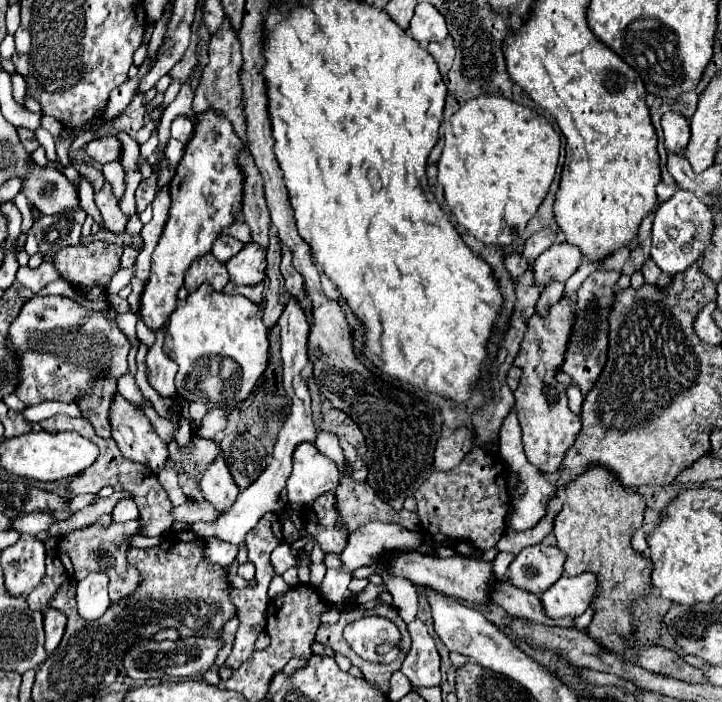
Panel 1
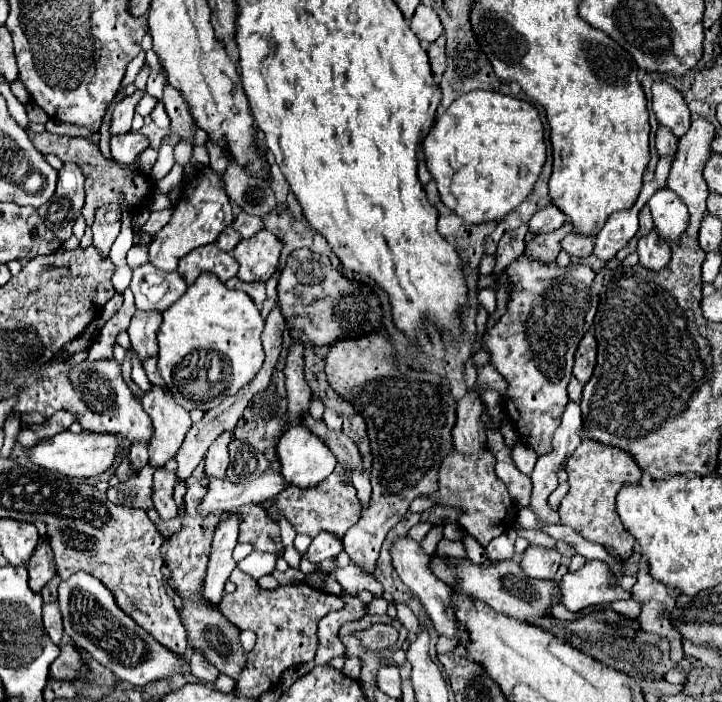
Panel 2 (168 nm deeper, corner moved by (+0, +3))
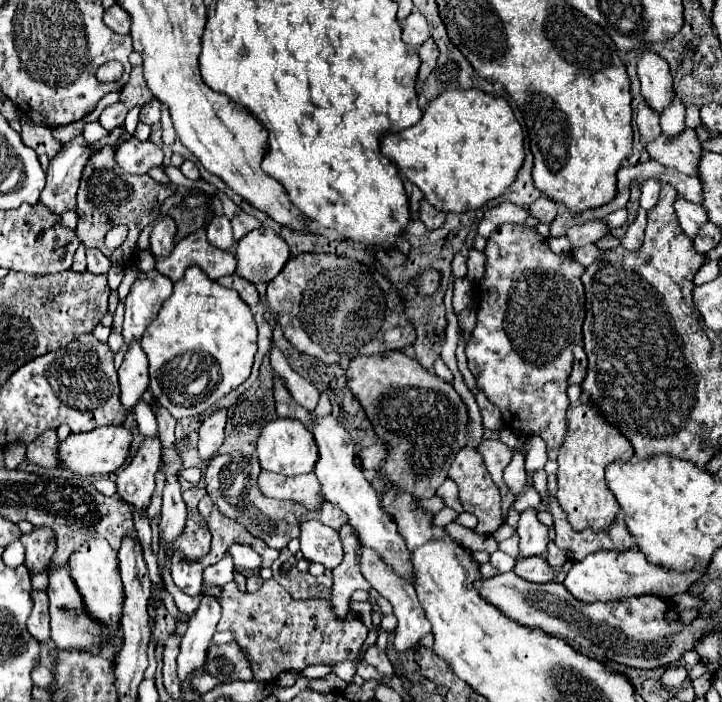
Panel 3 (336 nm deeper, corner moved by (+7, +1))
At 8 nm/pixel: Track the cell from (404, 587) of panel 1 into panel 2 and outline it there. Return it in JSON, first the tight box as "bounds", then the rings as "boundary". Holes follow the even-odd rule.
{"bounds":[409,519,431,541],"boundary":[[[425,519],[425,521],[421,521],[421,523],[417,523],[415,527],[409,529],[409,537],[415,539],[415,541],[421,541],[421,539],[427,535],[429,529],[431,529],[431,523]]]}

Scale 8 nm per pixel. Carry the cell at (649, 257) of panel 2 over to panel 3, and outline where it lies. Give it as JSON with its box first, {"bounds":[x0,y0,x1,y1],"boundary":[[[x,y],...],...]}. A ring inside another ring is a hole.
{"bounds":[622,209,646,251],"boundary":[[[640,209],[638,211],[638,217],[636,221],[628,227],[624,239],[622,239],[622,247],[628,249],[628,251],[638,251],[642,247],[642,241],[644,241],[644,229],[646,229],[646,211]]]}

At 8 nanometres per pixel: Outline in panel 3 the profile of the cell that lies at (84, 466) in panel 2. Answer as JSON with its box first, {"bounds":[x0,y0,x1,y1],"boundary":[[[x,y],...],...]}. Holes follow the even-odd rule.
{"bounds":[58,427,132,477],"boundary":[[[100,427],[100,429],[92,429],[88,433],[72,433],[66,437],[66,441],[58,443],[58,459],[60,459],[62,467],[74,475],[100,477],[100,475],[116,471],[126,461],[130,441],[132,441],[132,435],[124,427]]]}

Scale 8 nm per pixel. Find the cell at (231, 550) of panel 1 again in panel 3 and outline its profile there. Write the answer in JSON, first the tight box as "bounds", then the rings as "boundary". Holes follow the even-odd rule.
{"bounds":[228,545,262,569],"boundary":[[[232,545],[228,549],[228,553],[232,555],[234,565],[242,567],[242,569],[256,569],[262,563],[262,559],[258,557],[258,553],[254,549],[250,549],[248,545]]]}

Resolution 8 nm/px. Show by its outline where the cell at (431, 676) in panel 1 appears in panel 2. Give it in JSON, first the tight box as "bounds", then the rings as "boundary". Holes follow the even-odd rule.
{"bounds":[395,603,419,631],"boundary":[[[395,603],[397,605],[397,619],[407,627],[407,629],[411,629],[411,631],[417,631],[419,629],[419,621],[417,621],[417,617],[413,615],[413,611],[405,605],[405,603]]]}

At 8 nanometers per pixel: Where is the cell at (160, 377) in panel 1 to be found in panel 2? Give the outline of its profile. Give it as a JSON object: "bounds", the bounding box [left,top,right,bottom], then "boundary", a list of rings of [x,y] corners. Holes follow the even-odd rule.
{"bounds":[141,387,191,467],"boundary":[[[153,387],[141,397],[145,413],[151,417],[153,435],[149,441],[149,465],[163,467],[175,457],[185,433],[191,429],[189,413],[173,401],[173,395],[161,387]]]}

